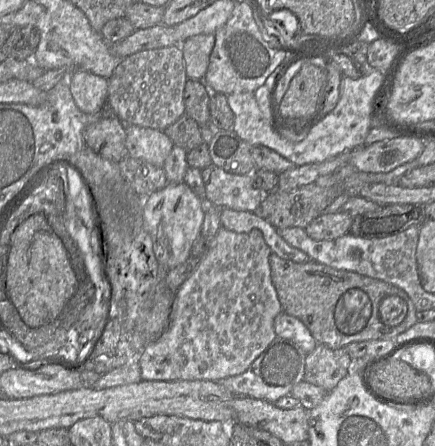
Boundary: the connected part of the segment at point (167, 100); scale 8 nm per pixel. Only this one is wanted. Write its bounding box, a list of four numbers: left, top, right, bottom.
[107,45,187,131]

